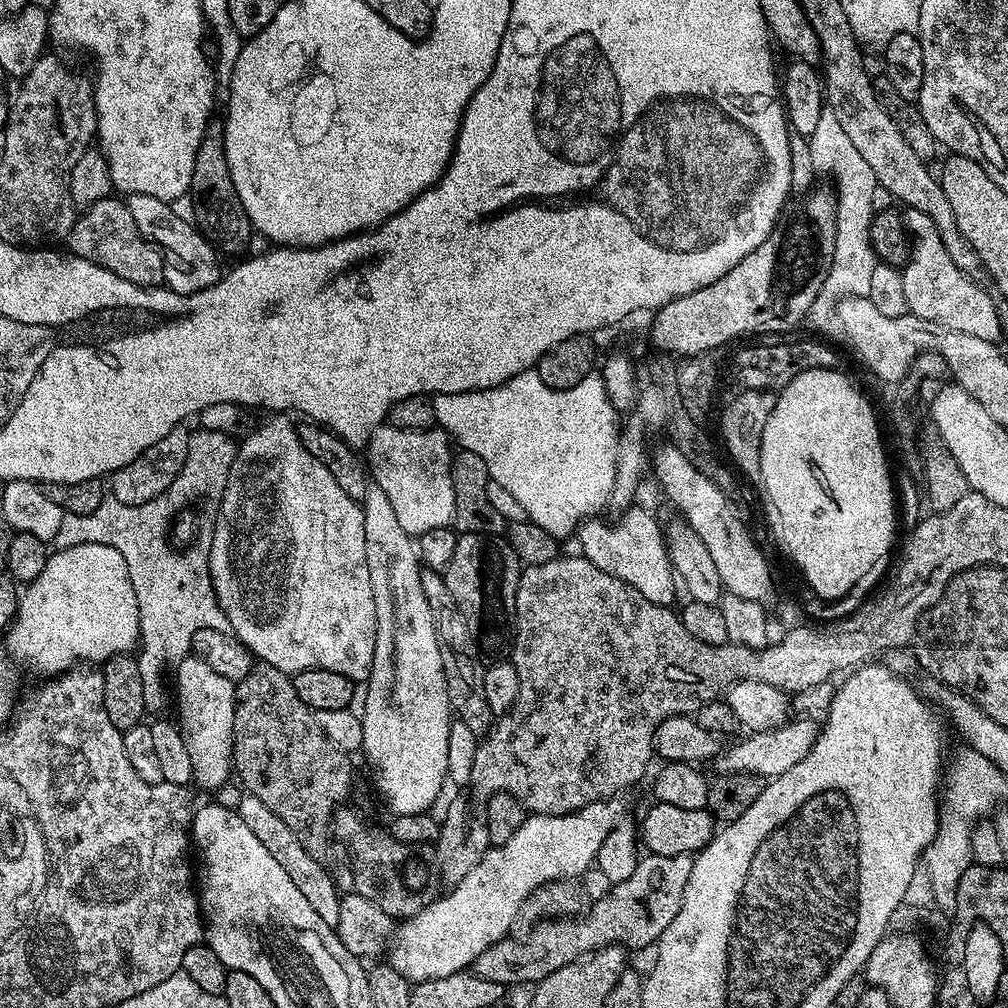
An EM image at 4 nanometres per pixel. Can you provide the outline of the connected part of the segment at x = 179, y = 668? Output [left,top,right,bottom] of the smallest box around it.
[175,655,236,788]

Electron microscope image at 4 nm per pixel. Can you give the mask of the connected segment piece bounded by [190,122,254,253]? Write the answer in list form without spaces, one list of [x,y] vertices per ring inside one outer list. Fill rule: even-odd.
[[[209,123],[208,133],[204,135],[198,146],[198,154],[194,158],[190,199],[194,223],[200,233],[212,243],[213,248],[221,253],[240,252],[244,247],[247,249],[251,245],[254,229],[246,210],[240,205],[240,199],[234,190],[234,182],[230,178],[230,166],[226,162],[223,123]]]

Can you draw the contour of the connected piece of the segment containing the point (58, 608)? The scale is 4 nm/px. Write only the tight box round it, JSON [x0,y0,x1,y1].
[6,542,140,678]

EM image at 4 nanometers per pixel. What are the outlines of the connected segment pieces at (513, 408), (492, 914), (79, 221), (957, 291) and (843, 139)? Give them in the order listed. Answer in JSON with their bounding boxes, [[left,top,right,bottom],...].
[[431,370,622,538],[386,798,622,982],[66,198,164,288],[902,208,1000,341],[808,118,878,324]]

